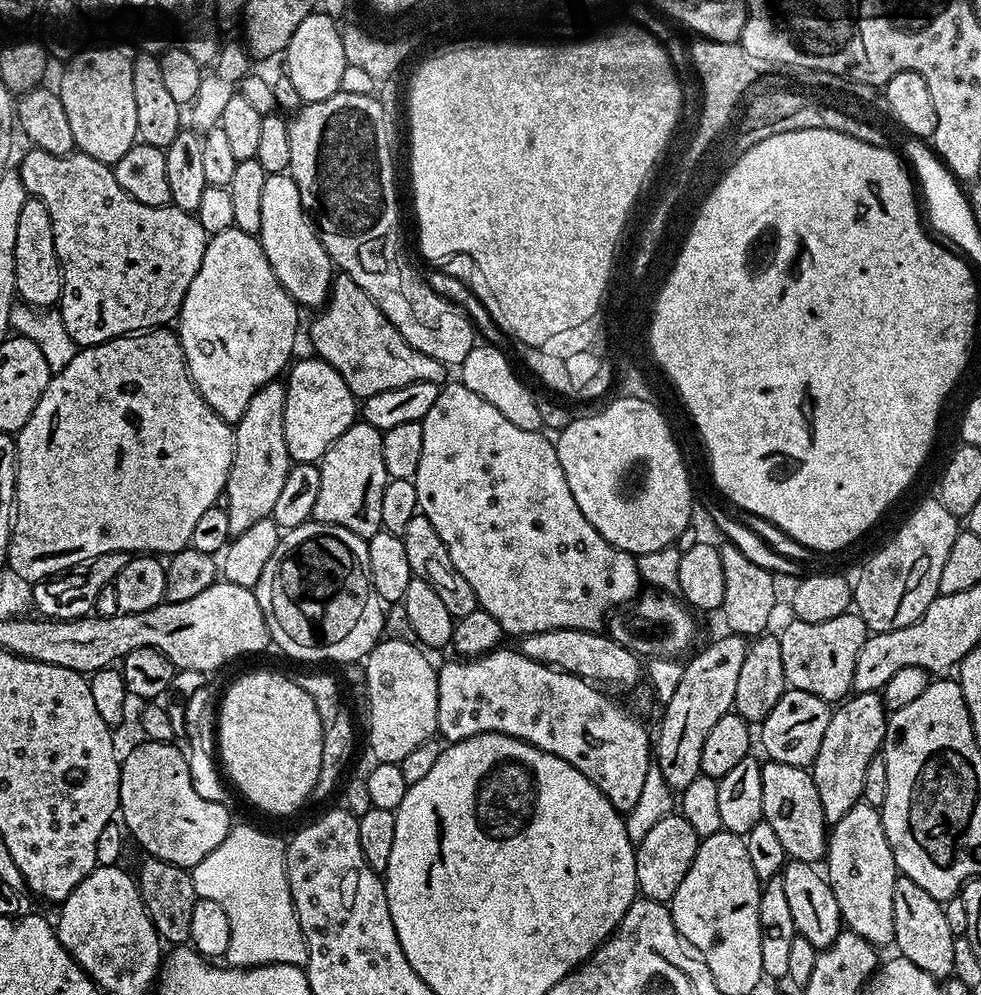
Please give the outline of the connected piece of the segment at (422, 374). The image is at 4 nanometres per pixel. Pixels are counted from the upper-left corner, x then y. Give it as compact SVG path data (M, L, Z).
M336 274L332 277L332 288L328 292L328 298L324 301L322 307L315 313L312 325L308 328L308 336L312 339L312 348L317 357L325 360L338 374L342 374L342 382L350 386L353 396L357 398L367 398L374 394L382 394L382 390L398 390L398 386L410 386L410 382L434 382L438 385L445 383L446 366L410 346L402 334L398 334L396 327L388 321L386 314L378 310L378 306L354 282L354 278L343 274Z

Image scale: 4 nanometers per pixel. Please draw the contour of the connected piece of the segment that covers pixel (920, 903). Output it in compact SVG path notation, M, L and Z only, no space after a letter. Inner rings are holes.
M897 875L894 882L894 934L895 947L900 947L897 948L899 955L914 962L914 966L937 978L951 974L956 964L957 941L946 922L944 904L926 894L922 886L917 886L915 882L910 882L910 878L901 875Z

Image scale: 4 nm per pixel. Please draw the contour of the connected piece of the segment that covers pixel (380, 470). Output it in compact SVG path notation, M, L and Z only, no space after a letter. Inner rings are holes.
M363 422L351 424L326 450L318 462L322 486L318 489L318 502L314 502L312 520L318 524L342 526L354 534L370 537L382 531L382 490L388 485L386 462L382 462L382 433L380 429Z

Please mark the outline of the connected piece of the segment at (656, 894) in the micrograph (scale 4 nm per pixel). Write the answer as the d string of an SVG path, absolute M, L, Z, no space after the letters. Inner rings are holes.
M670 814L662 818L640 844L635 845L636 853L636 887L639 895L645 900L653 900L659 904L668 904L674 894L678 894L678 886L682 886L682 878L690 870L694 858L698 854L701 836L694 834L694 826L686 822L679 814Z

